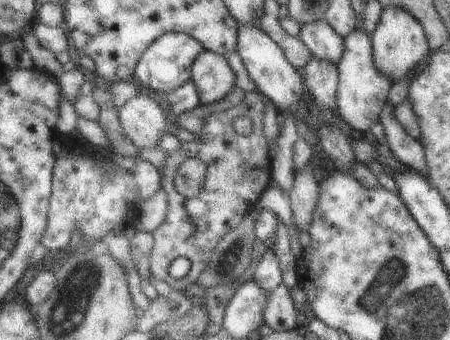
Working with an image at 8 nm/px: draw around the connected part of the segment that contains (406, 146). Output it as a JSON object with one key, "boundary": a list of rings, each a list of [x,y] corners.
{"boundary":[[[387,104],[380,117],[380,123],[386,132],[385,143],[394,152],[400,162],[409,170],[427,170],[424,146],[420,139],[413,138],[394,117],[395,106]]]}

